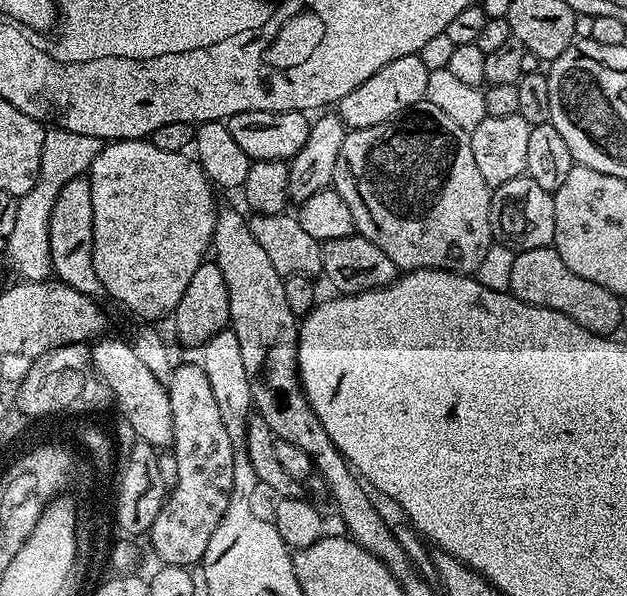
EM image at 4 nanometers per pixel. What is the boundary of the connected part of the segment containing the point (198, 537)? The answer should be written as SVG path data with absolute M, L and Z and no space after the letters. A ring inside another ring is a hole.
M176 363L166 385L169 406L173 406L173 453L177 460L177 482L169 488L169 495L153 522L149 539L152 550L160 556L163 564L195 566L202 561L205 546L209 546L209 538L213 530L217 530L231 501L233 442L229 434L225 434L225 422L221 422L221 410L217 410L217 398L213 398L213 386L209 386L209 377L205 375L202 363Z

